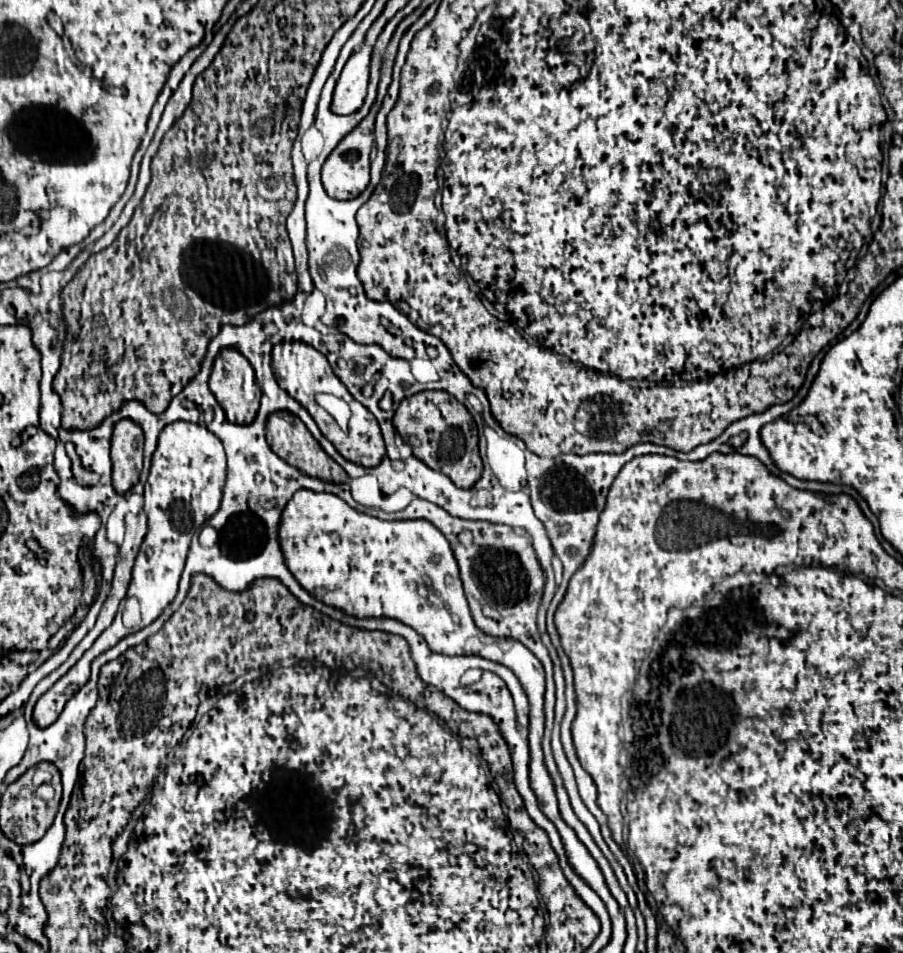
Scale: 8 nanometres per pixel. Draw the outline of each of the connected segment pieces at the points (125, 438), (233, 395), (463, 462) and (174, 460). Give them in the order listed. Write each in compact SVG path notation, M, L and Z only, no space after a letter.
M131 419L115 423L111 437L113 487L117 493L127 493L137 481L143 467L143 431Z
M225 347L213 363L211 375L209 375L209 389L215 395L215 399L219 401L219 405L225 409L225 415L231 423L251 423L257 415L259 409L259 399L261 399L261 389L255 381L255 371L251 367L251 363L235 349Z
M421 391L401 401L395 411L393 425L405 443L411 445L413 455L435 471L447 475L457 487L471 489L483 471L477 447L477 425L453 395L445 391Z
M175 421L159 433L157 449L151 459L151 473L145 483L145 513L149 517L149 529L135 557L133 577L127 591L127 595L135 595L141 603L143 627L153 623L171 599L175 599L191 537L221 505L225 467L227 459L223 443L207 427Z

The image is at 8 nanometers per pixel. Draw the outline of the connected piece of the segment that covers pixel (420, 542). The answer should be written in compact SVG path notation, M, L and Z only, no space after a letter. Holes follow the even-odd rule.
M299 489L287 503L279 527L279 543L285 563L305 589L313 589L313 597L333 605L347 615L357 617L391 617L411 625L431 647L445 655L479 655L509 667L521 681L529 699L529 779L541 811L555 823L561 833L569 863L587 879L605 879L597 861L577 839L575 831L561 819L553 779L543 763L543 693L545 671L541 661L519 641L507 637L491 637L483 633L471 617L453 551L443 533L425 519L383 521L367 513L359 513L343 499L331 493ZM431 555L441 555L439 563L429 563ZM431 567L431 601L419 593Z

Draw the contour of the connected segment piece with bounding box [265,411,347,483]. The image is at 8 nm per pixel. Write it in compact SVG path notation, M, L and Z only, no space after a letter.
M275 411L267 417L267 427L265 427L265 433L267 433L267 441L271 445L271 449L283 459L287 461L289 465L297 467L299 471L311 475L311 477L319 477L323 481L335 481L335 483L341 483L347 479L347 473L343 471L343 467L339 467L319 445L319 441L307 431L305 423L297 417L297 415L291 415L289 411Z

